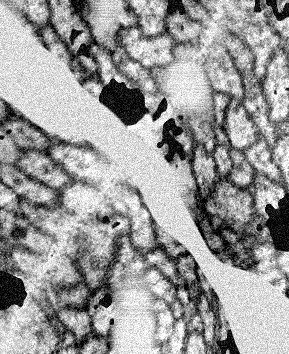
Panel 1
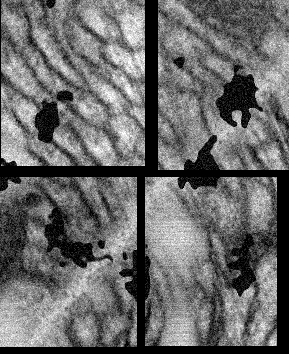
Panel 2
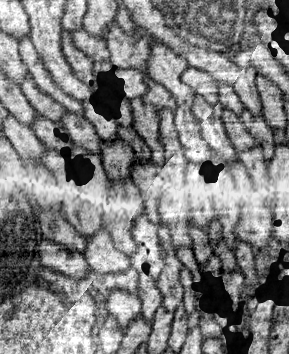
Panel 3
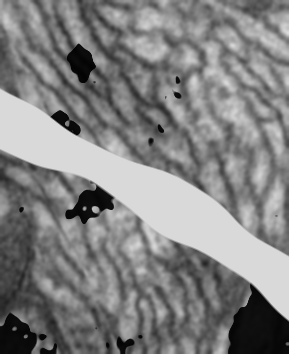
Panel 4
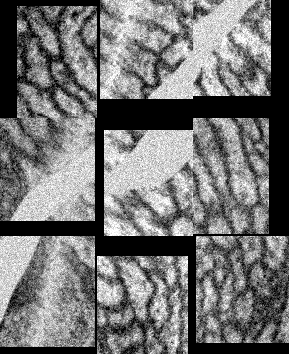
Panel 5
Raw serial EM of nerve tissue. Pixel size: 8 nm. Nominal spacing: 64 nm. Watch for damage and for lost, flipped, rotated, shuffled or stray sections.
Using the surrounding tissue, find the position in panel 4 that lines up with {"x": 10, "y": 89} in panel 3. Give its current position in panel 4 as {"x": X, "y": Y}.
{"x": 32, "y": 50}

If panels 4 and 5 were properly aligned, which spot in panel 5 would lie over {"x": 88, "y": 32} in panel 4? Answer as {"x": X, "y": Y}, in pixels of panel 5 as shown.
{"x": 89, "y": 61}

